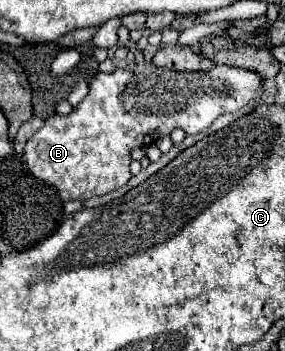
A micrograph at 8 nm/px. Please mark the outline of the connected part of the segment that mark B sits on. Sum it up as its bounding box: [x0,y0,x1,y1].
[25,52,263,200]

